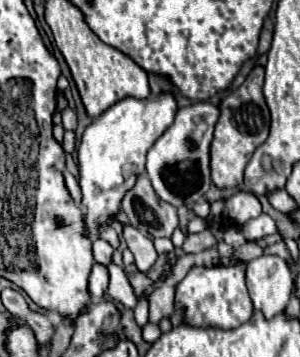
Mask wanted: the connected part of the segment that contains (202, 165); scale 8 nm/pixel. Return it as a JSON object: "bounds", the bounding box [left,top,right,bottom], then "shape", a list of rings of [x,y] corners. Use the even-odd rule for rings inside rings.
{"bounds":[147,102,219,206],"shape":[[[195,102],[191,106],[179,108],[175,114],[175,122],[163,132],[163,136],[149,148],[147,152],[147,176],[159,198],[173,206],[183,206],[183,202],[195,202],[195,198],[203,198],[211,186],[209,174],[209,146],[213,138],[213,126],[219,118],[219,108],[213,102]]]}

